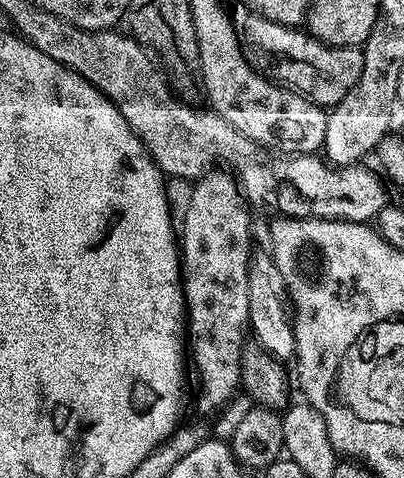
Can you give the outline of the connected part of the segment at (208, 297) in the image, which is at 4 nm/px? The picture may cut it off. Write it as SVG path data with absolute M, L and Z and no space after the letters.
M214 169L193 184L190 204L186 207L186 228L180 231L180 258L182 260L182 293L186 296L188 312L188 359L194 362L198 374L198 407L204 414L218 411L242 385L242 353L248 346L250 211L238 180L226 169Z

